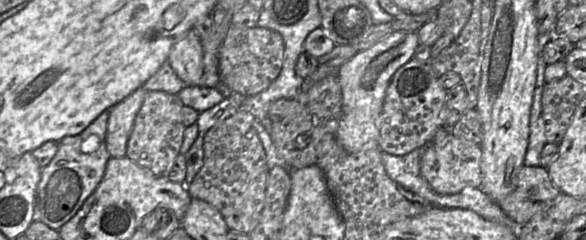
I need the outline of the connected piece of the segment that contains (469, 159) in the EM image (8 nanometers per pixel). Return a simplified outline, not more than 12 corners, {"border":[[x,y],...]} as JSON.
{"border":[[441,128],[420,160],[436,193],[480,188],[481,146]]}

